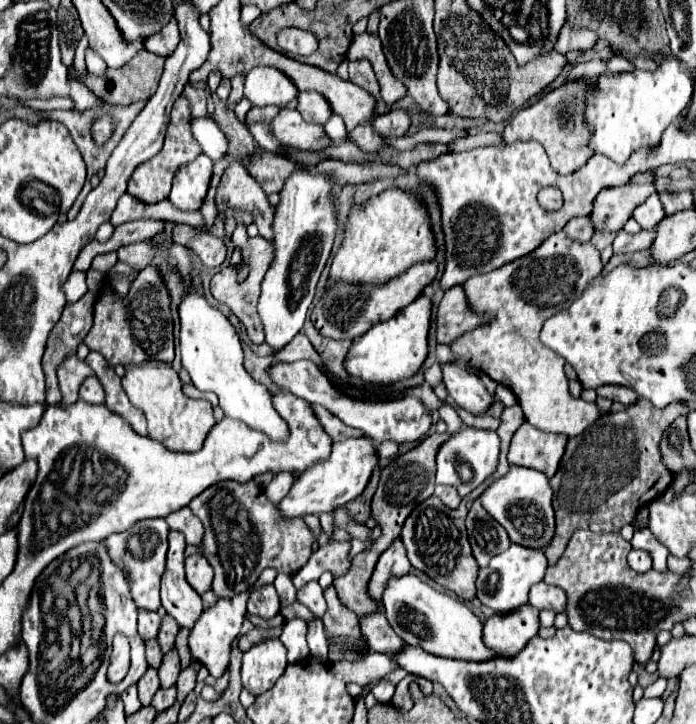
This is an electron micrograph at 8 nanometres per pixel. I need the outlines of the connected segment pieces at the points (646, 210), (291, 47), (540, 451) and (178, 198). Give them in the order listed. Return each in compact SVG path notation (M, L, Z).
M652 194L642 206L638 206L634 210L632 217L640 224L642 229L653 228L658 220L664 218L664 210L662 210L662 204L658 202L658 196Z
M294 28L284 30L284 34L280 34L280 48L290 54L308 56L316 50L316 36L312 36L310 32L298 32Z
M524 422L512 438L508 462L512 466L538 470L548 478L552 478L558 470L566 442L568 442L568 436L540 432L538 428L532 428L532 424Z
M200 154L188 166L178 168L168 200L180 210L200 210L210 186L212 170L214 162L206 154Z

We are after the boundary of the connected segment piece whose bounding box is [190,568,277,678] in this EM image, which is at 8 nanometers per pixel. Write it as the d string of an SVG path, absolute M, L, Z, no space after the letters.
M272 568L265 569L250 590L247 590L244 594L238 594L232 599L219 599L212 608L202 612L200 620L196 622L196 628L192 628L192 634L190 634L192 660L202 664L204 668L208 668L208 672L214 678L220 678L226 672L228 664L230 664L230 648L232 648L232 642L240 636L240 628L242 628L242 622L244 622L244 614L246 614L246 604L250 591L267 585L267 583L272 584L276 576L276 570Z

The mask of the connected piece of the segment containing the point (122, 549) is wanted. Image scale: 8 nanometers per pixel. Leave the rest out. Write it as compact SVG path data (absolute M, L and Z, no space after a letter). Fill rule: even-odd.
M140 520L132 528L122 534L112 534L106 538L106 550L110 560L118 564L126 576L130 586L132 600L138 610L158 612L160 608L160 578L166 566L166 550L168 550L168 524L160 520Z

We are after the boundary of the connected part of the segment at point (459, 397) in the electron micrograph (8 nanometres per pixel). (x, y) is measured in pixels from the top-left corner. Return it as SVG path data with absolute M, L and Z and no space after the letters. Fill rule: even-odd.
M446 364L442 368L444 386L460 408L470 414L486 414L494 404L494 396L488 394L486 386L478 376L470 376L460 364Z

